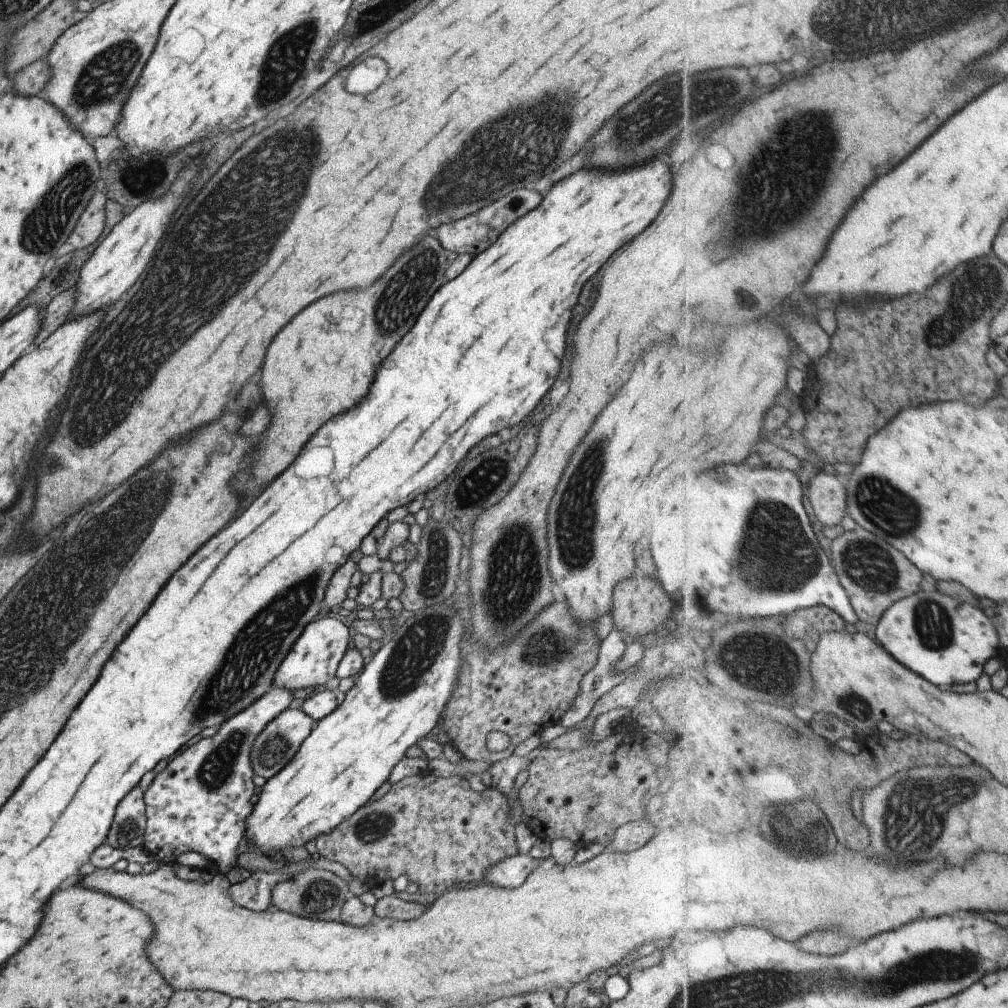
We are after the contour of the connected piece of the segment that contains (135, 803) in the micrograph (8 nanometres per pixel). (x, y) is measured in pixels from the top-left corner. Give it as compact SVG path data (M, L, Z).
M136 785L118 804L114 824L105 842L117 849L126 850L142 846L146 830L145 800L140 785Z

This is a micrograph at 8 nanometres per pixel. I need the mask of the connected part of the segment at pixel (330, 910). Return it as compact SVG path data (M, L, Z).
M309 868L294 874L293 879L278 882L272 888L270 906L307 919L340 921L342 905L351 896L346 882L325 869Z

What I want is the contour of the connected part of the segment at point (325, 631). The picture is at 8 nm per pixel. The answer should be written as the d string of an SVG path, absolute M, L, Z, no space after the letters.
M320 618L309 622L296 639L290 652L280 663L273 678L273 686L286 689L292 694L308 686L320 686L336 677L337 666L350 644L348 627L338 618Z

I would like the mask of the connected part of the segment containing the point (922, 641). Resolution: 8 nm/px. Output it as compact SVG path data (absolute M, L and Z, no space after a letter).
M927 588L895 603L890 610L886 611L879 626L871 631L877 640L902 664L943 688L950 688L954 684L978 682L978 678L985 673L986 665L994 658L999 658L1003 646L1002 637L994 618L990 618L984 610L976 605L962 602L943 593L940 589L932 590L932 588Z

